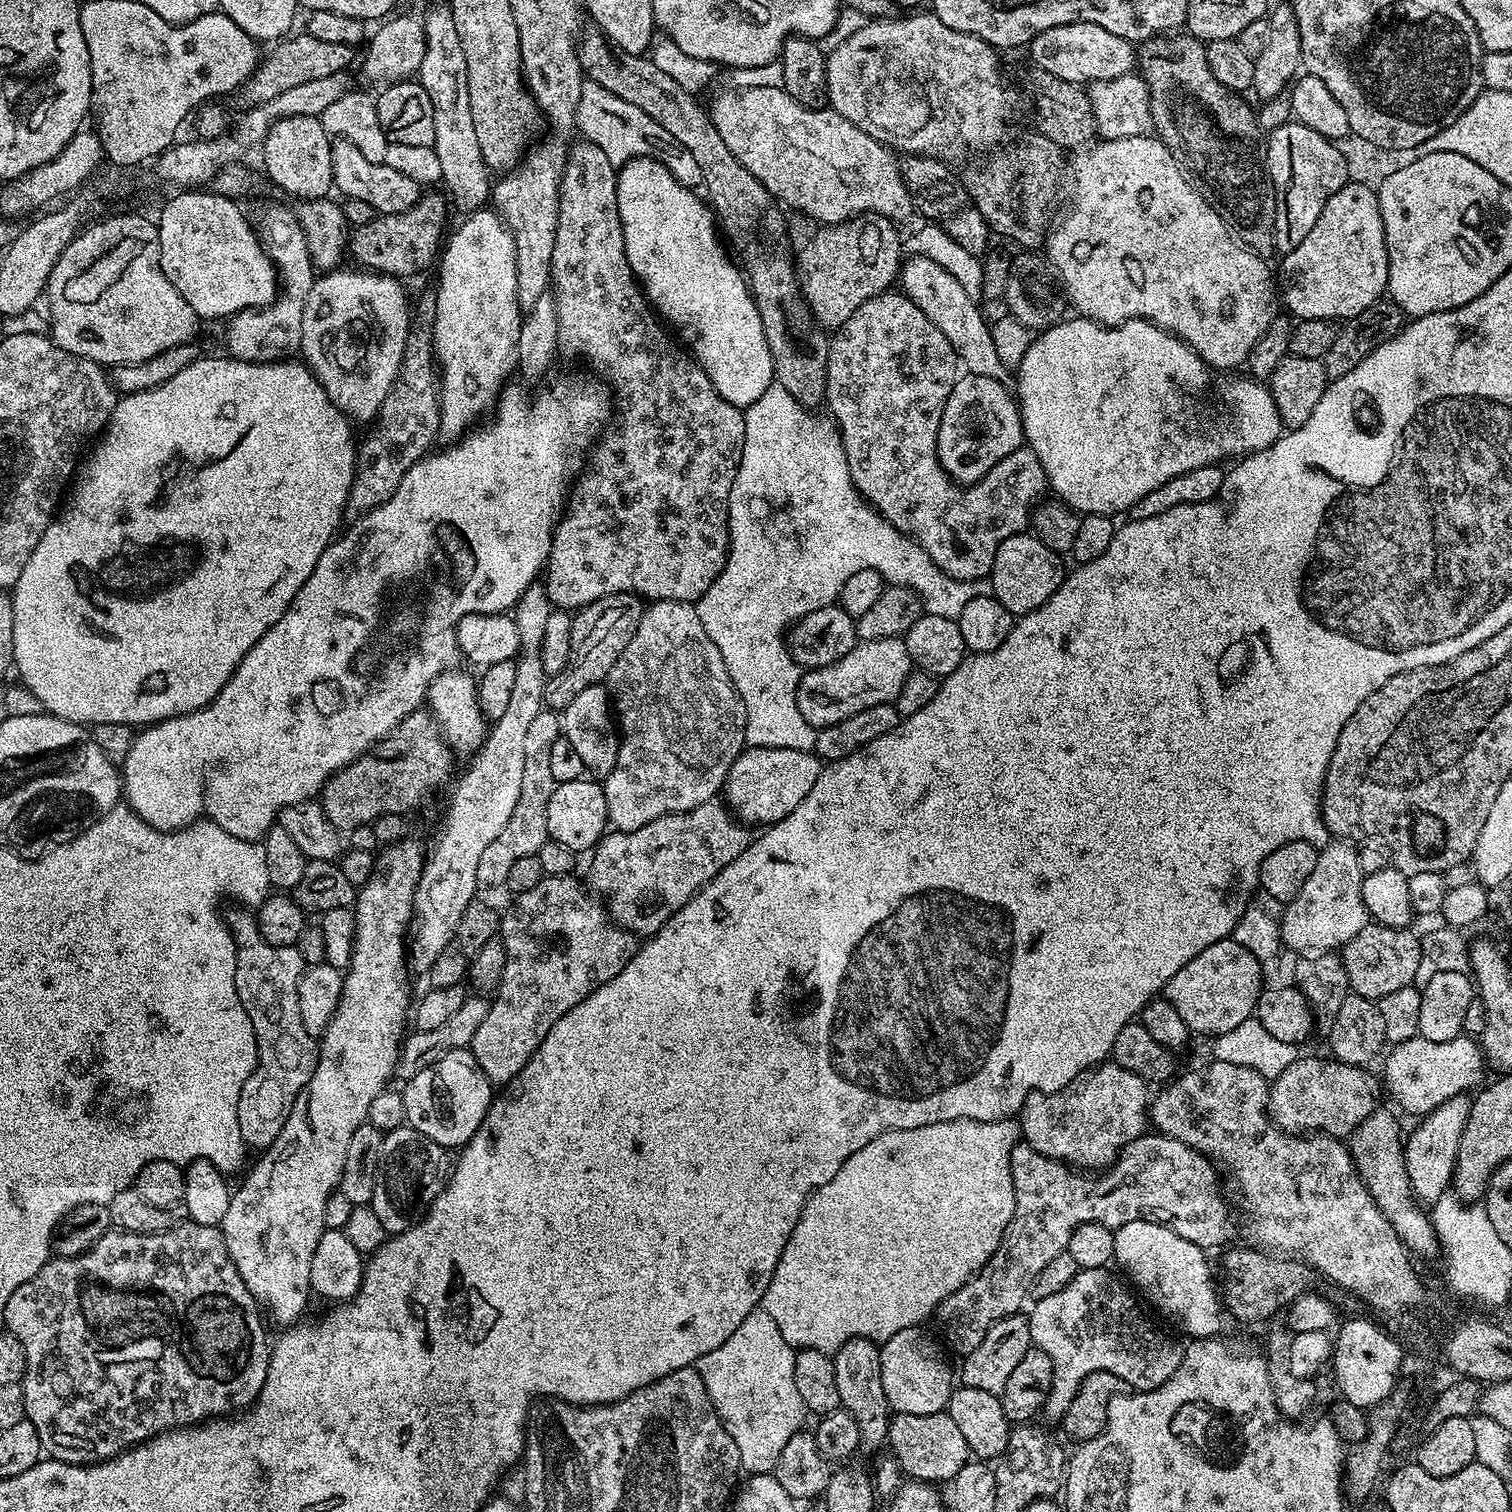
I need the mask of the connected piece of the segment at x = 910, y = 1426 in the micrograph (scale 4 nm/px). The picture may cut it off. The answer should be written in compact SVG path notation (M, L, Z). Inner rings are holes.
M947 1411L934 1414L906 1414L895 1413L888 1421L887 1447L892 1447L891 1455L899 1464L899 1469L905 1477L913 1480L927 1480L929 1482L951 1482L954 1474L962 1470L970 1462L970 1453L966 1438L962 1438L954 1418L950 1418Z

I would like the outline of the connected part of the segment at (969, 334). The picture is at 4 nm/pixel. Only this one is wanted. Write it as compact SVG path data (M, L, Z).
M912 254L903 261L898 273L899 283L904 295L909 296L914 303L926 314L942 334L946 334L946 342L954 346L959 363L964 364L969 373L974 376L985 376L1004 382L1009 379L1009 365L995 353L994 342L991 340L990 324L984 321L982 313L976 309L973 297L964 289L962 282L954 278L948 270L938 266L929 256Z

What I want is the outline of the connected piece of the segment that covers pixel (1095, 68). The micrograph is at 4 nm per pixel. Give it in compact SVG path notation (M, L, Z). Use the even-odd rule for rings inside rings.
M1085 20L1062 26L1050 26L1050 30L1042 30L1042 34L1032 39L1030 51L1031 63L1035 67L1081 86L1093 80L1113 80L1119 76L1127 76L1138 64L1137 49L1129 41Z

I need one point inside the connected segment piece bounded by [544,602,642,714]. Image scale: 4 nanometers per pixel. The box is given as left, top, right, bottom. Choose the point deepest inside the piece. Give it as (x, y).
(599, 633)

